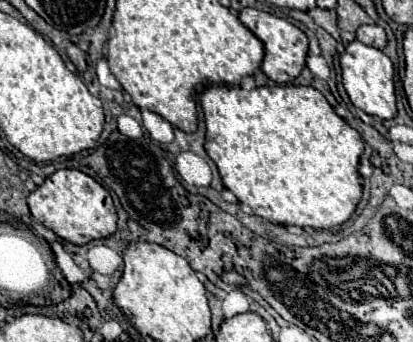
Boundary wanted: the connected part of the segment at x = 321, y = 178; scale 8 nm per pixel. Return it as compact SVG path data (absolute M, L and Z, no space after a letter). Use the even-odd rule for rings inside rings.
M212 85L204 91L200 99L204 119L206 119L206 141L204 149L208 157L216 163L222 183L226 189L230 189L240 203L248 205L254 215L264 217L272 223L280 225L298 225L298 227L312 227L312 229L330 229L336 225L342 225L348 221L362 197L362 177L358 173L358 159L364 151L364 141L356 129L352 129L342 117L336 115L336 111L330 107L326 97L314 89L314 87L300 87L300 85L274 85L274 87L256 87L252 91L246 91L242 87L232 87L232 85Z

